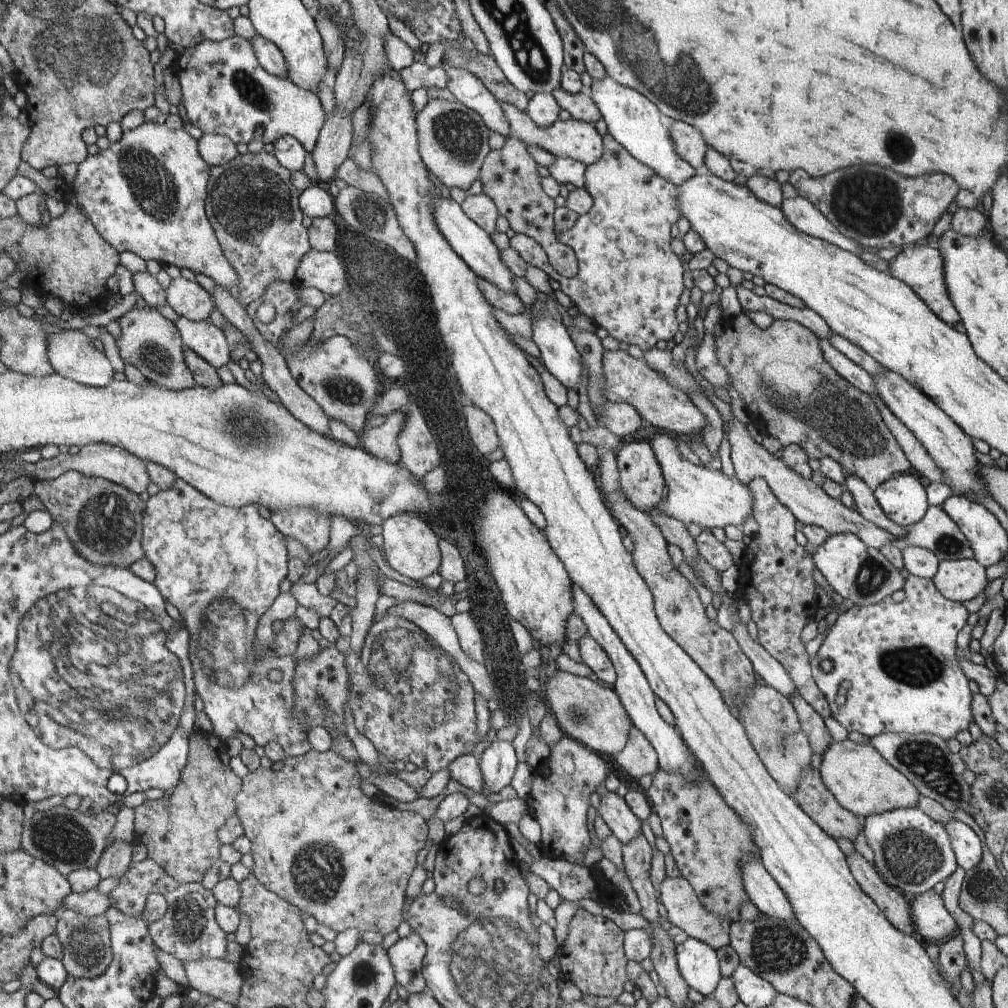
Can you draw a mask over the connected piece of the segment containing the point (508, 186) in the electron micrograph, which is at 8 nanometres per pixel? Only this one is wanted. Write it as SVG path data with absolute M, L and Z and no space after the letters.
M508 136L500 149L493 150L485 158L485 166L481 169L480 177L483 193L489 195L496 203L500 216L508 219L509 228L514 232L526 234L546 251L548 263L565 277L572 278L578 273L578 259L574 250L567 244L558 242L554 236L554 200L542 190L540 174L536 160L527 144L516 136Z

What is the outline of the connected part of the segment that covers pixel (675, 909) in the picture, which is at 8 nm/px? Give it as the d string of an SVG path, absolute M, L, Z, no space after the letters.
M682 876L676 878L665 877L660 884L660 894L658 896L664 908L666 908L668 921L684 930L689 937L701 939L702 942L709 943L716 950L730 944L730 920L724 920L718 914L712 914L710 910L706 910L706 906L702 906L701 899L698 898L697 891L694 890L689 879Z

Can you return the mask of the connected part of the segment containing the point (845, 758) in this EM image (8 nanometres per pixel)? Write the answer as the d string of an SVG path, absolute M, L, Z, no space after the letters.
M846 738L832 742L821 757L819 768L824 786L846 810L860 818L899 808L916 808L921 793L918 788L888 762L872 744L856 743Z

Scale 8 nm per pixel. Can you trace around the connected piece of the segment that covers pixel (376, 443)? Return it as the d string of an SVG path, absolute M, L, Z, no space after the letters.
M398 410L387 415L384 424L370 427L359 434L359 444L369 450L376 458L398 463L401 460L401 449L397 438L405 428L405 412Z

